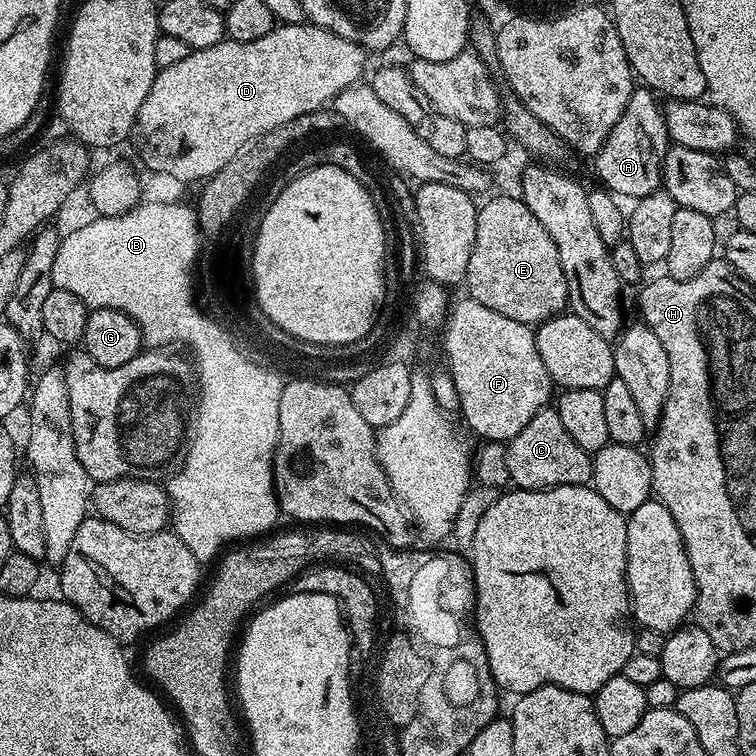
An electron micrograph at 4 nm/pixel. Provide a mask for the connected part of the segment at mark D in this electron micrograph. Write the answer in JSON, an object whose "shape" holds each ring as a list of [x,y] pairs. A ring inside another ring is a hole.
{"shape":[[[311,22],[280,24],[270,34],[266,34],[266,38],[258,38],[254,42],[238,42],[225,38],[219,44],[209,48],[189,51],[188,56],[182,58],[182,62],[177,62],[174,66],[166,66],[157,71],[154,82],[150,86],[150,94],[146,94],[146,102],[142,102],[142,110],[138,110],[134,141],[136,140],[136,148],[140,151],[140,160],[150,171],[161,172],[164,176],[173,176],[176,180],[207,181],[215,172],[222,170],[222,166],[226,166],[226,162],[233,160],[235,156],[240,155],[245,148],[255,142],[259,135],[264,135],[268,131],[282,126],[283,123],[298,118],[299,115],[310,114],[323,109],[329,102],[335,101],[336,96],[343,88],[357,83],[363,77],[360,75],[364,72],[364,56],[366,56],[365,49],[361,48],[359,44],[350,42],[341,36],[336,36],[330,30],[319,28],[317,24]]]}

